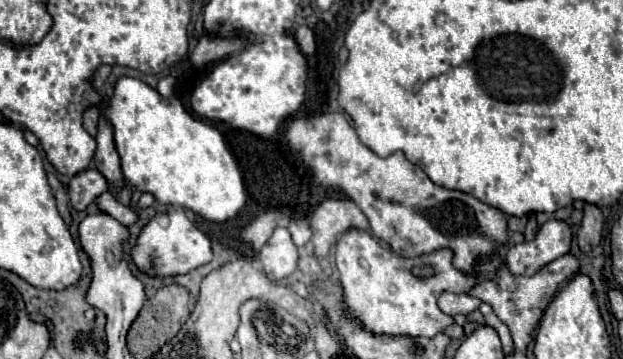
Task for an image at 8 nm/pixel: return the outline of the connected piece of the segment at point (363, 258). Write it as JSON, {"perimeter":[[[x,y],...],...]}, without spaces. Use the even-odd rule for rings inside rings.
{"perimeter":[[[350,229],[336,243],[336,267],[340,271],[340,281],[344,287],[344,297],[348,305],[348,315],[360,319],[366,329],[374,333],[392,335],[424,335],[434,337],[454,323],[450,315],[444,315],[436,305],[436,299],[444,291],[466,293],[476,281],[492,277],[500,259],[484,261],[478,265],[478,277],[464,275],[452,267],[452,253],[448,249],[436,251],[432,255],[416,259],[400,259],[390,251],[382,249],[368,231]],[[414,267],[434,269],[428,277],[412,275]]]}

